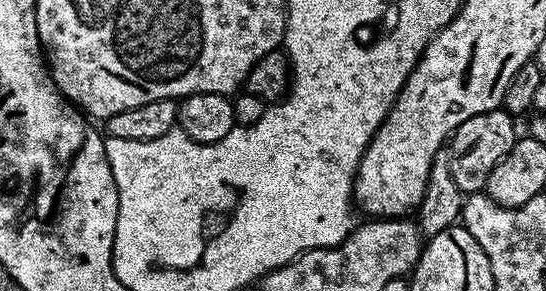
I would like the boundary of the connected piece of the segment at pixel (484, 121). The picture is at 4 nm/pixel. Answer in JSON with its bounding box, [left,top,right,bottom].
[447,107,519,194]

